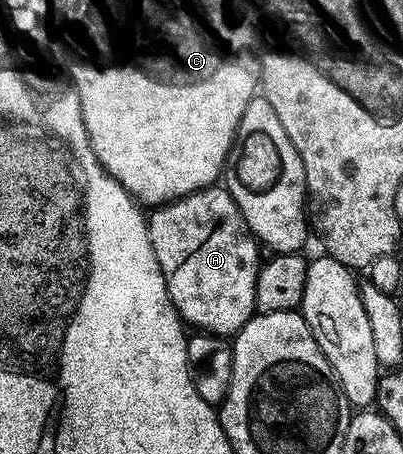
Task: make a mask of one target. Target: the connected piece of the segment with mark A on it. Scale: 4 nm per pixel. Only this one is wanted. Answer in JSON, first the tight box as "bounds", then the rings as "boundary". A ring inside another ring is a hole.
{"bounds":[148,186,258,338],"boundary":[[[210,186],[188,193],[180,200],[154,207],[148,213],[149,246],[155,250],[155,258],[165,274],[165,285],[178,317],[186,325],[194,324],[205,332],[214,332],[217,338],[232,338],[255,314],[255,282],[257,281],[258,241],[245,225],[237,203],[221,186]],[[173,228],[173,233],[168,232]]]}

